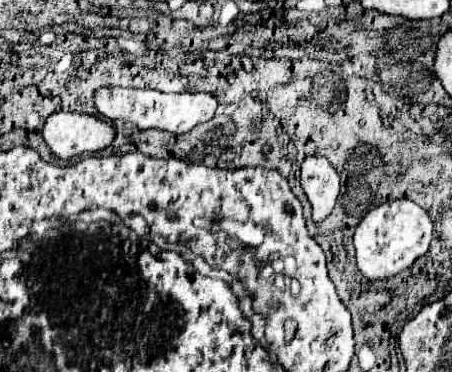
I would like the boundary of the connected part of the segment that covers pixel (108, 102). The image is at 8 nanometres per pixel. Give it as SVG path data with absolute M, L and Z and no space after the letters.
M100 88L94 96L96 108L102 118L110 122L132 122L140 130L146 128L158 128L166 130L172 134L186 134L194 126L208 122L216 108L218 108L218 98L210 92L184 92L184 94L166 94L158 90L132 90L132 88Z

